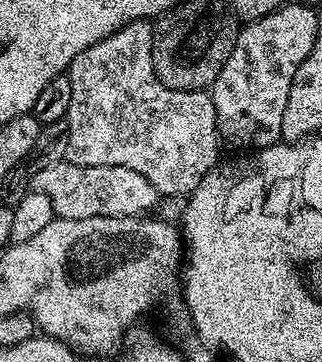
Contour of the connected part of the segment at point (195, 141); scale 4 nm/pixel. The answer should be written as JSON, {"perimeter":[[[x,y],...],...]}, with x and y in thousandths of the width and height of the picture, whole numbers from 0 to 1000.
{"perimeter":[[[416,52],[398,69],[385,69],[348,102],[323,102],[323,113],[298,113],[261,146],[248,146],[224,169],[211,199],[224,224],[224,290],[211,290],[205,315],[205,343],[211,345],[211,412],[205,414],[202,448],[224,456],[385,456],[385,467],[422,467],[422,478],[472,500],[484,511],[494,541],[522,536],[565,536],[587,541],[590,530],[621,511],[621,500],[680,448],[677,406],[683,387],[677,378],[677,348],[671,345],[671,301],[658,290],[658,268],[640,251],[550,251],[531,240],[516,240],[484,213],[478,182],[472,180],[472,113],[478,110],[478,75],[457,55]]]}

